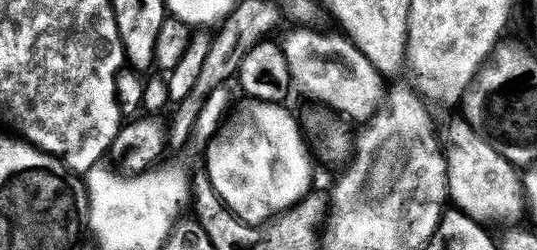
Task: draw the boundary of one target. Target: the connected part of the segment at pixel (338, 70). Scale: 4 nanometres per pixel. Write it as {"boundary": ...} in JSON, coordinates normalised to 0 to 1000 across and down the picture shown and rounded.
{"boundary":[[[551,116],[544,128],[546,140],[538,148],[536,160],[525,172],[525,192],[531,212],[533,244],[538,252],[538,288],[544,300],[546,336],[555,352],[561,348],[562,360],[568,364],[570,376],[577,380],[588,408],[588,416],[598,420],[601,432],[613,436],[616,448],[622,448],[628,464],[639,468],[642,480],[657,476],[663,492],[685,492],[691,496],[695,480],[702,472],[700,456],[708,444],[708,424],[717,424],[719,384],[724,376],[723,348],[719,336],[717,304],[711,304],[704,292],[704,276],[696,276],[696,260],[689,260],[689,244],[682,244],[682,228],[672,204],[667,200],[659,176],[655,176],[655,160],[646,148],[635,148],[631,136],[626,140],[592,140],[588,132],[590,120],[585,116]]]}

